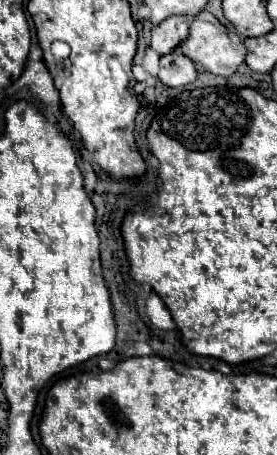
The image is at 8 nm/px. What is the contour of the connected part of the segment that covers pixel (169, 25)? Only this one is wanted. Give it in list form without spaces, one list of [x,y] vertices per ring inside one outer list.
[[[171,16],[151,30],[151,48],[163,56],[173,52],[189,34],[189,20],[185,16]]]

